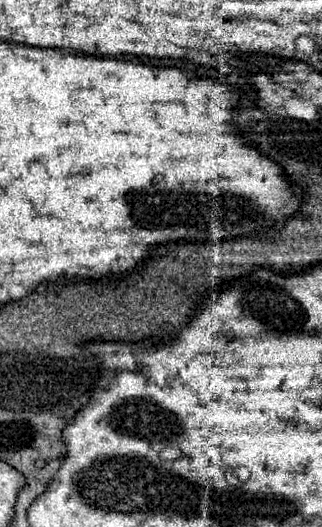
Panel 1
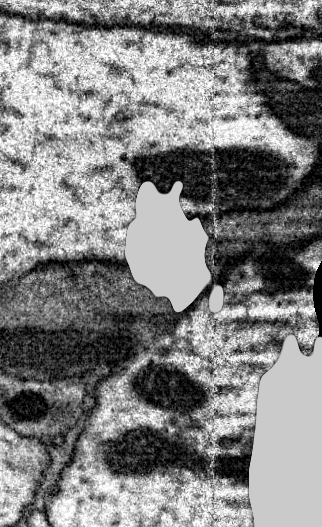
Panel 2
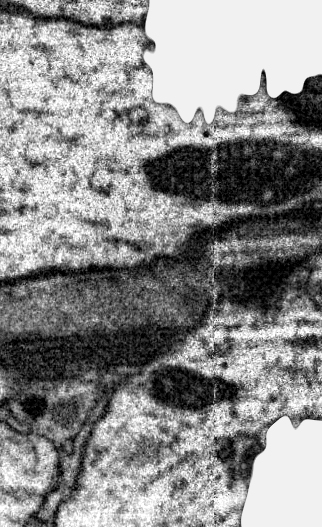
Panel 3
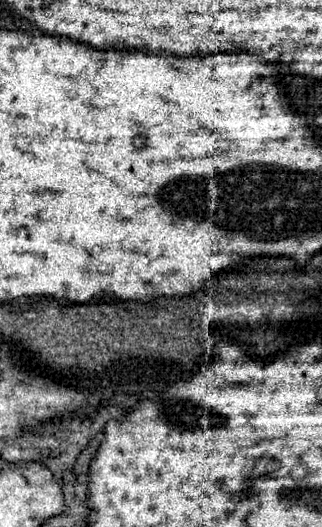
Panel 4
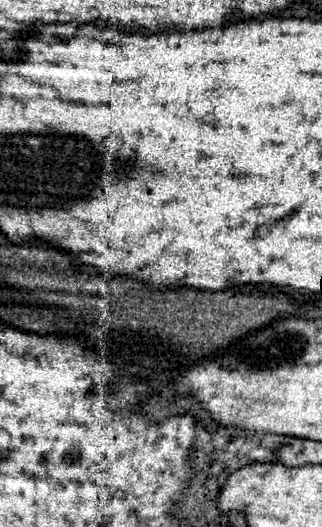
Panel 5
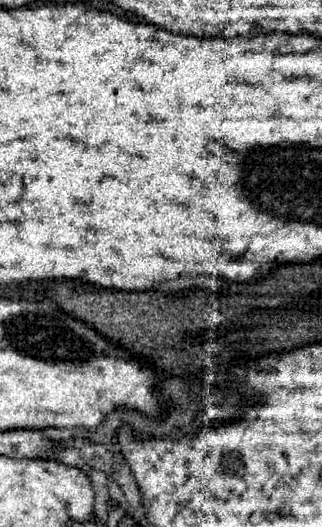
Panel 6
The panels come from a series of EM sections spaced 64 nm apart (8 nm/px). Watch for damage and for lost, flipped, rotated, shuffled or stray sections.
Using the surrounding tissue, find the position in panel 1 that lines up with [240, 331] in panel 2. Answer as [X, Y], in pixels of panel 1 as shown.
[237, 367]

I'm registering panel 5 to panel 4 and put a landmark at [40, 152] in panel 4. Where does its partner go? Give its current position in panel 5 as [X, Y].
[283, 138]

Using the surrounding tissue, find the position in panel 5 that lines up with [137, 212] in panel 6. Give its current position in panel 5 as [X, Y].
[187, 214]

